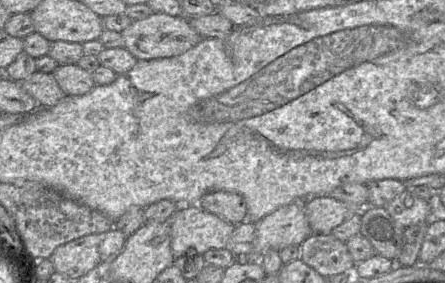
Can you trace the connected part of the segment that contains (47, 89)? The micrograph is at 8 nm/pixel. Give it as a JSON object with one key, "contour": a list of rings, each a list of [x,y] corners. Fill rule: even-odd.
{"contour":[[[37,71],[23,81],[17,82],[37,100],[39,108],[53,106],[66,96],[52,73]]]}

